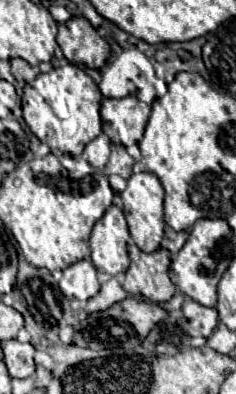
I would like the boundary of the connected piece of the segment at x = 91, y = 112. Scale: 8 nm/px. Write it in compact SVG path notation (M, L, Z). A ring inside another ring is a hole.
M64 65L52 69L50 73L40 73L34 81L30 81L24 87L22 111L26 125L42 143L48 143L52 149L62 153L68 151L70 155L78 157L84 151L86 143L90 143L102 133L100 101L102 101L102 93L98 85L92 81L92 77L88 77L78 65Z

